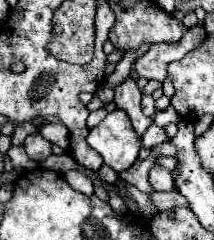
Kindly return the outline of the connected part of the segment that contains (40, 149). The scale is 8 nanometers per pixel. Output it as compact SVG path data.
M34 133L34 135L26 137L24 147L26 147L26 153L32 161L44 161L52 153L52 143L46 141L40 133Z

